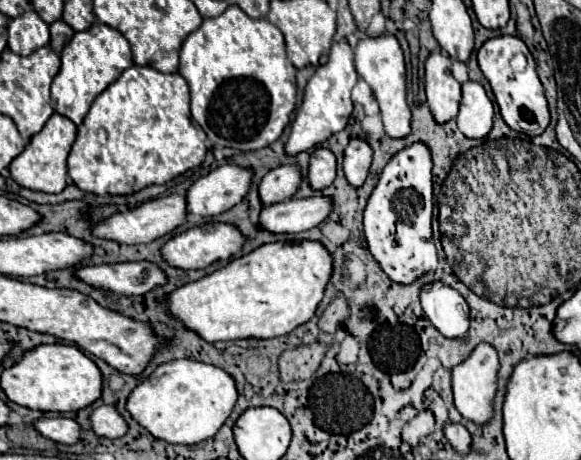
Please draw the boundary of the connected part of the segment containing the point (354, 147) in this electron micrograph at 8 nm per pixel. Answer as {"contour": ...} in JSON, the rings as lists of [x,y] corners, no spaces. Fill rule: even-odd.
{"contour":[[[352,137],[346,151],[344,151],[344,163],[342,169],[346,173],[346,179],[358,187],[366,181],[370,163],[372,163],[372,147],[364,137]]]}

